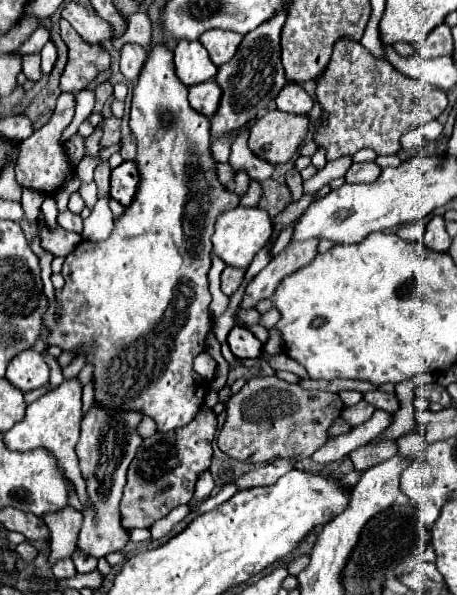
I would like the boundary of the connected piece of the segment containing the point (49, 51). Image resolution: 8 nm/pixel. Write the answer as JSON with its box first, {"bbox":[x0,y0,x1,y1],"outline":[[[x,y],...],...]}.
{"bbox":[41,40,57,74],"outline":[[[49,40],[41,50],[41,70],[43,70],[43,74],[51,72],[55,60],[57,60],[57,50],[55,50],[55,44]]]}

